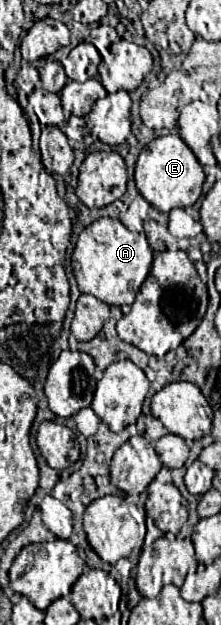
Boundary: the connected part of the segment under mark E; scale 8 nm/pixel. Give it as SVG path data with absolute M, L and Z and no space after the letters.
M167 134L151 140L137 158L135 184L139 188L139 194L159 212L171 212L177 206L193 206L201 196L203 182L203 166L199 164L193 150L177 134Z

